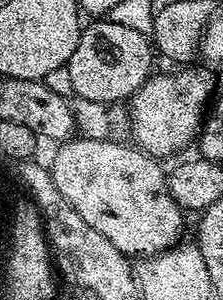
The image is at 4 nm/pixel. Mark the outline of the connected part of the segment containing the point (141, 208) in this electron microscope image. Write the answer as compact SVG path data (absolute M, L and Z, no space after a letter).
M74 136L56 146L51 172L59 195L79 211L79 216L95 231L100 231L112 245L119 247L126 257L142 259L155 256L170 249L182 240L181 232L185 229L186 214L175 203L169 190L169 179L166 170L161 170L162 162L137 148L136 144L124 145L121 141L110 139L91 139Z

